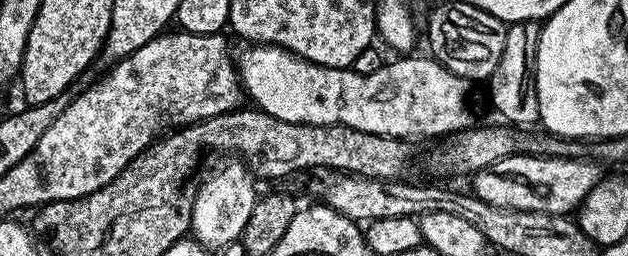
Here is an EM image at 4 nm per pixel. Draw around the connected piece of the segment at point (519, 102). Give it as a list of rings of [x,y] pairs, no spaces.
[[[538,21],[512,22],[508,25],[505,36],[505,52],[501,52],[501,64],[491,74],[491,102],[500,114],[504,123],[515,128],[536,125],[539,122],[539,101],[537,100],[537,84],[535,83],[535,61],[539,44]]]

